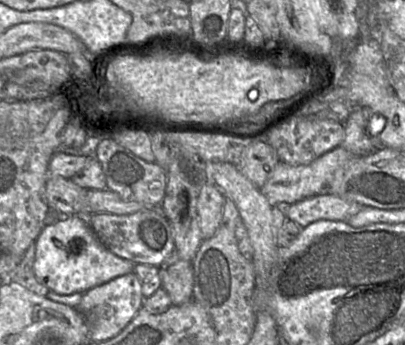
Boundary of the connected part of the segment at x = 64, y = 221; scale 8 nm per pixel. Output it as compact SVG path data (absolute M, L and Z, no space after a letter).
M58 216L36 239L34 274L38 282L59 295L84 294L117 277L134 272L135 264L110 252L87 223L86 217Z

